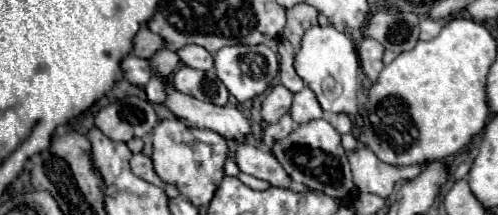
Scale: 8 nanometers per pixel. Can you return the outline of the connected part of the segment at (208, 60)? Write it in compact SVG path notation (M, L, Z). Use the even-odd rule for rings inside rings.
M185 46L177 54L179 54L181 62L185 66L189 66L189 68L203 70L203 72L213 70L213 56L205 48L201 48L201 46Z

